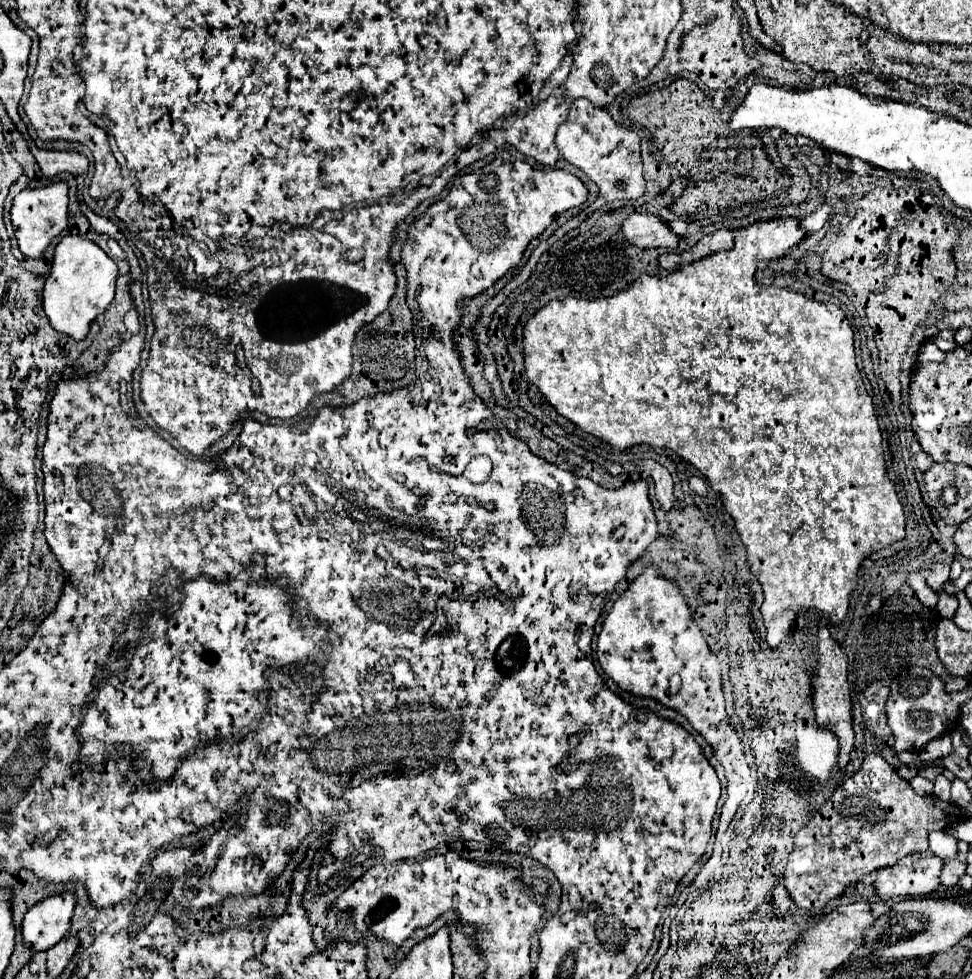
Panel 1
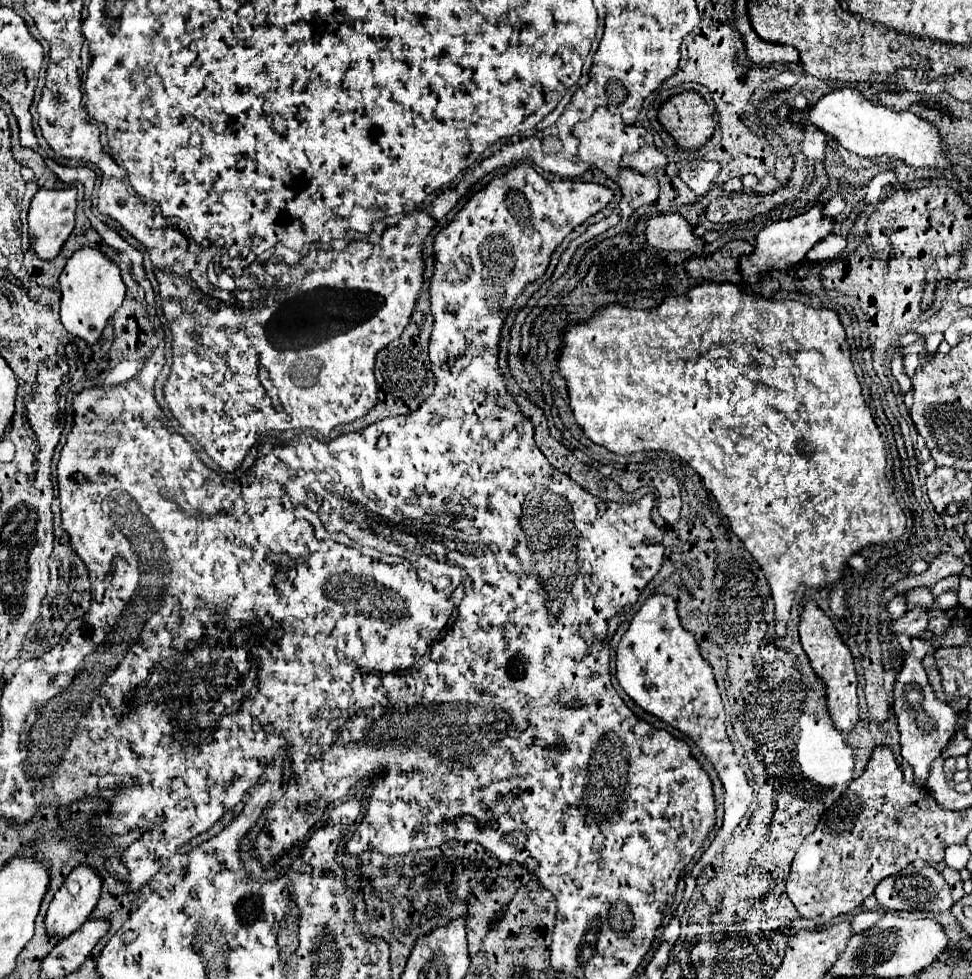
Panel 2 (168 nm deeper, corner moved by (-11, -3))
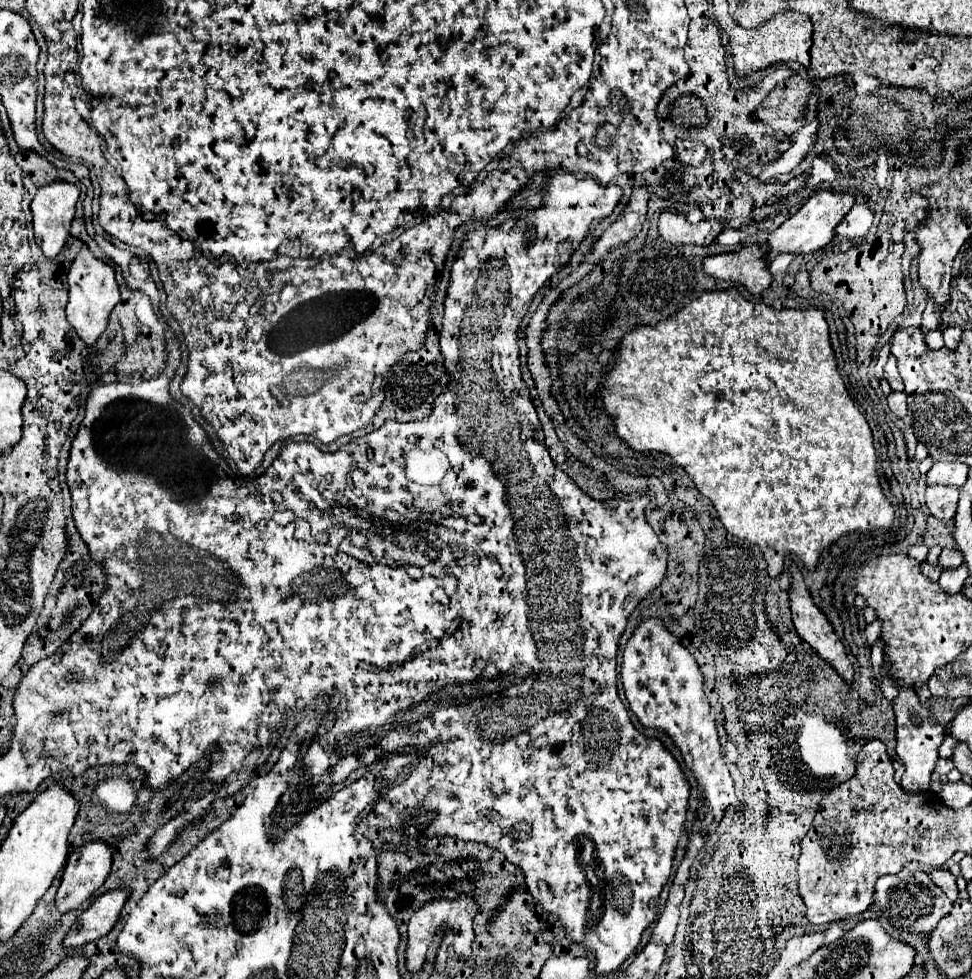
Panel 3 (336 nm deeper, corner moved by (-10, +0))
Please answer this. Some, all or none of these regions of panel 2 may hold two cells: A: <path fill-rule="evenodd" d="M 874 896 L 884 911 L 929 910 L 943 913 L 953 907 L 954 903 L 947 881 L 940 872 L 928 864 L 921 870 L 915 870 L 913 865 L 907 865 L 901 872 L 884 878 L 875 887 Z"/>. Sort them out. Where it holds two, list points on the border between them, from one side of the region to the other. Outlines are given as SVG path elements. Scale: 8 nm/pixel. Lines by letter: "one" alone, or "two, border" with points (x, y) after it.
A: one

